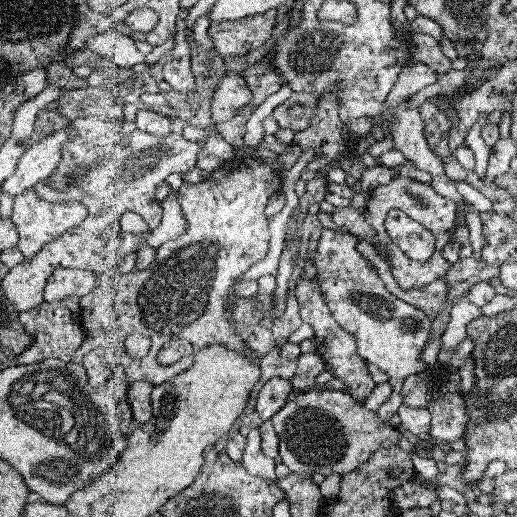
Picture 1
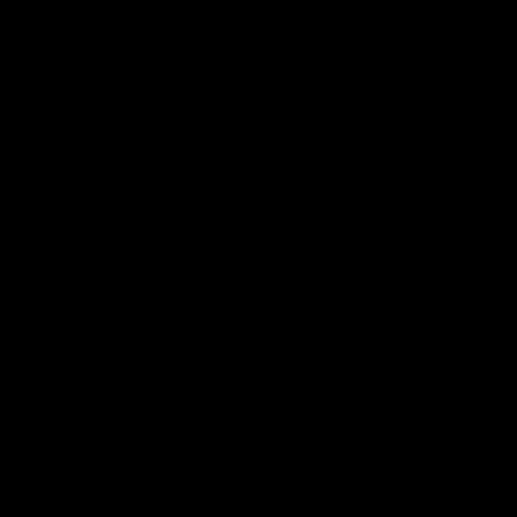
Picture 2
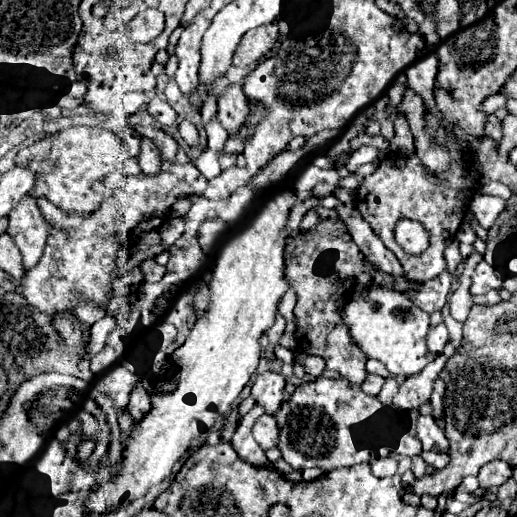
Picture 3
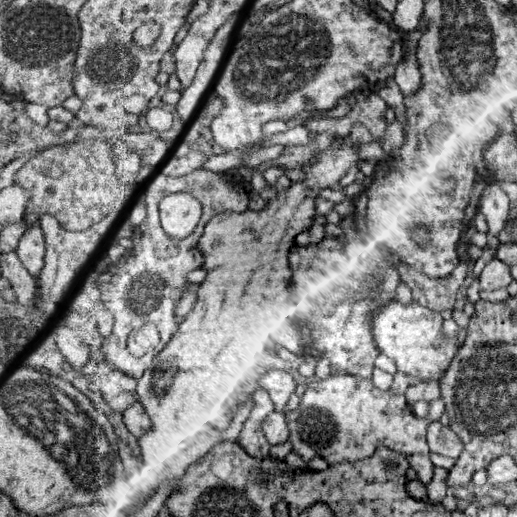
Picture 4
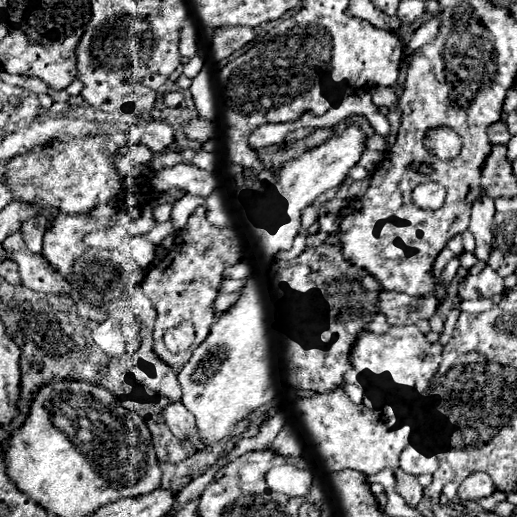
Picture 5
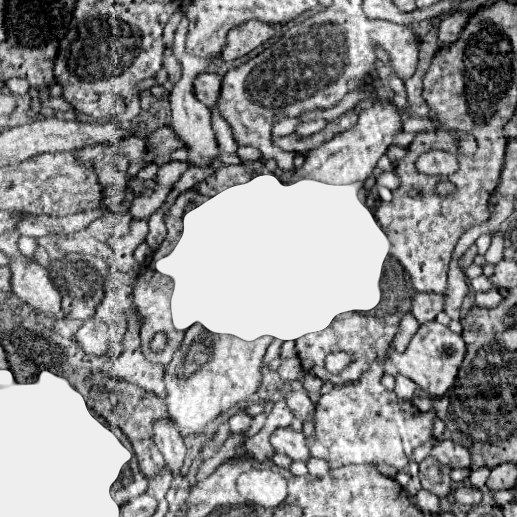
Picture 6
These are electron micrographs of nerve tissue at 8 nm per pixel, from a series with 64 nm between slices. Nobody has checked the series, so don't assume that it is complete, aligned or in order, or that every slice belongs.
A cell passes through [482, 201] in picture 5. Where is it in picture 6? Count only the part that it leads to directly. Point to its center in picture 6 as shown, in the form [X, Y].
[496, 253]

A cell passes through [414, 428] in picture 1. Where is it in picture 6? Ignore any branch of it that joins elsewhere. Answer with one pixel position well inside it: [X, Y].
[446, 452]

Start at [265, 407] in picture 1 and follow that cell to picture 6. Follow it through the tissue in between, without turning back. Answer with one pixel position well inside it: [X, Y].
[298, 402]

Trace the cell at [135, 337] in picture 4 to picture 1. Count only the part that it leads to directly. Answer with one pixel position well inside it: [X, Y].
[173, 351]

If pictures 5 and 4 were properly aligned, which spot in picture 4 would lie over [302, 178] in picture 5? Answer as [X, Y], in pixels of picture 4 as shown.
[316, 170]

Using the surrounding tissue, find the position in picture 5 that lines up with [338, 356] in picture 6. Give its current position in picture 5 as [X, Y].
[301, 366]

